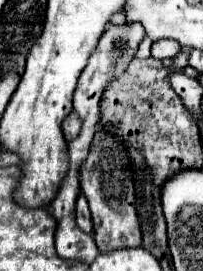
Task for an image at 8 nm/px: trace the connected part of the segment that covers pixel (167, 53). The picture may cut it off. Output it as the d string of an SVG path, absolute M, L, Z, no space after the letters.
M161 39L157 43L153 43L151 47L151 55L157 57L157 59L173 59L183 47L177 43L177 41L171 41L171 39Z

